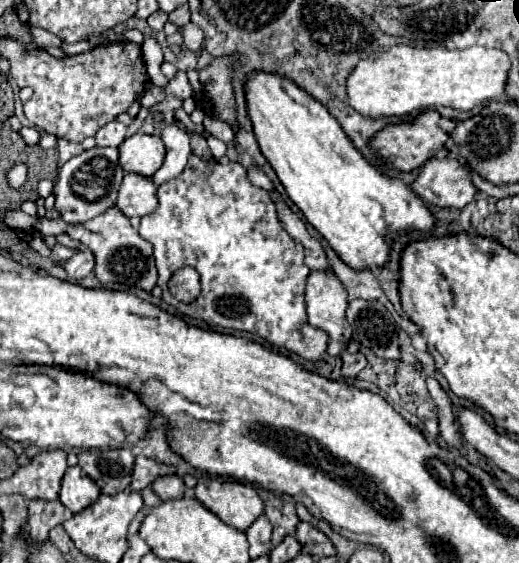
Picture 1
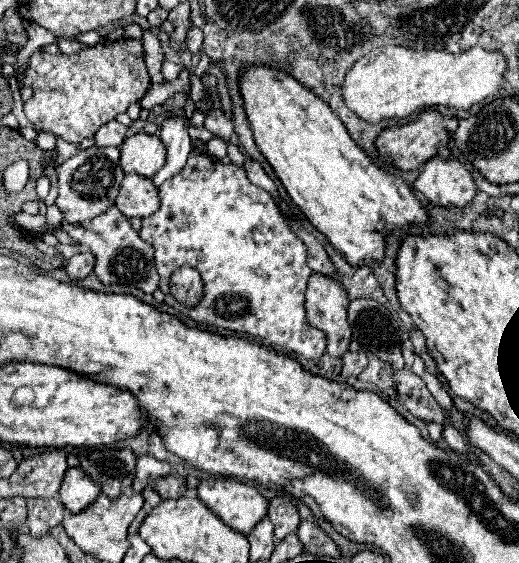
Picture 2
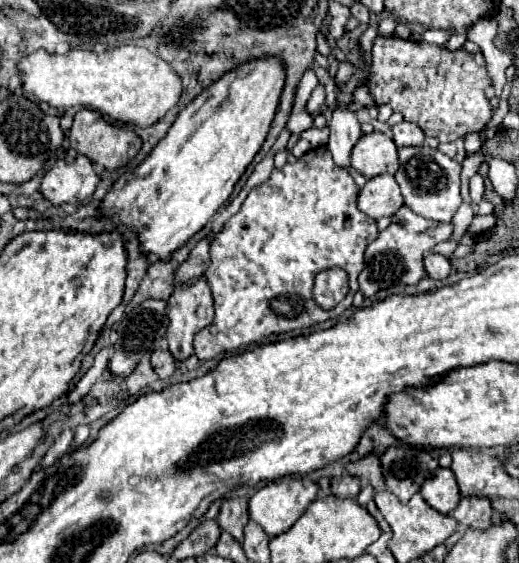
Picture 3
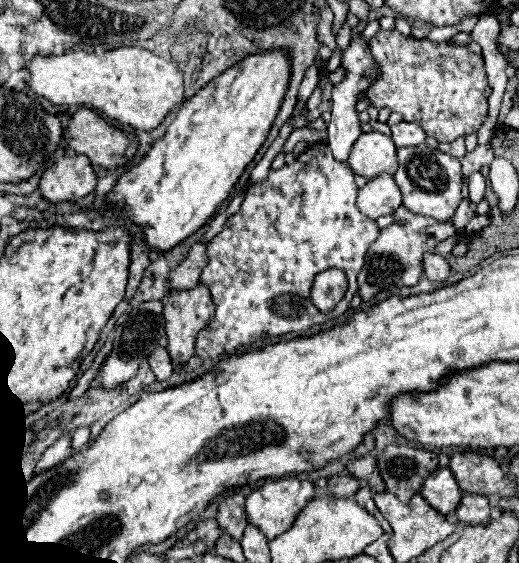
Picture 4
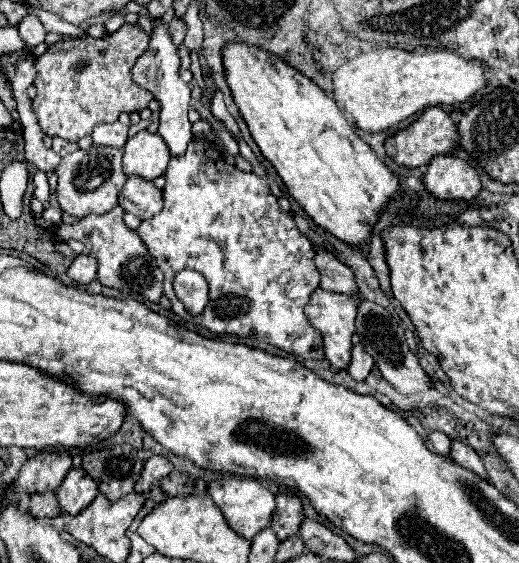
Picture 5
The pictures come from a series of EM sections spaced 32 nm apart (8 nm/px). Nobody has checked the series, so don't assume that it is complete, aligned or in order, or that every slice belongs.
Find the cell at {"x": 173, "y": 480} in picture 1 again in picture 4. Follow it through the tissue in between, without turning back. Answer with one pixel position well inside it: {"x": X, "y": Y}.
{"x": 344, "y": 486}

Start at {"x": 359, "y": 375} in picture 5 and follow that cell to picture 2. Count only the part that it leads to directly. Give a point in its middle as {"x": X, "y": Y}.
{"x": 354, "y": 363}

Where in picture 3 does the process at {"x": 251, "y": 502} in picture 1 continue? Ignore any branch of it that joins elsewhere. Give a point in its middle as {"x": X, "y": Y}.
{"x": 276, "y": 507}

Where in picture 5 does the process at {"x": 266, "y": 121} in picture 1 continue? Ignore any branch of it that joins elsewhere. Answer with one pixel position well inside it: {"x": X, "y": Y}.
{"x": 341, "y": 183}

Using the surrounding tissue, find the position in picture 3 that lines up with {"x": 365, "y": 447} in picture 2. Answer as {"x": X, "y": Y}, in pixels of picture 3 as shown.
{"x": 153, "y": 447}

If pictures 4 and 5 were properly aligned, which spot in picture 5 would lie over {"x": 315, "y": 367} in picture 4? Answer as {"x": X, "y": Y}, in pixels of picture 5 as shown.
{"x": 203, "y": 367}

